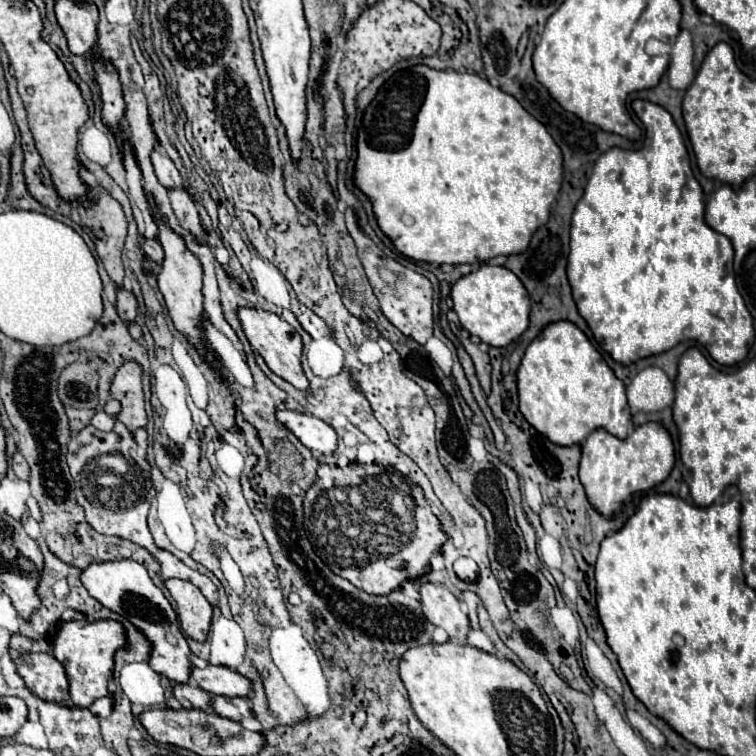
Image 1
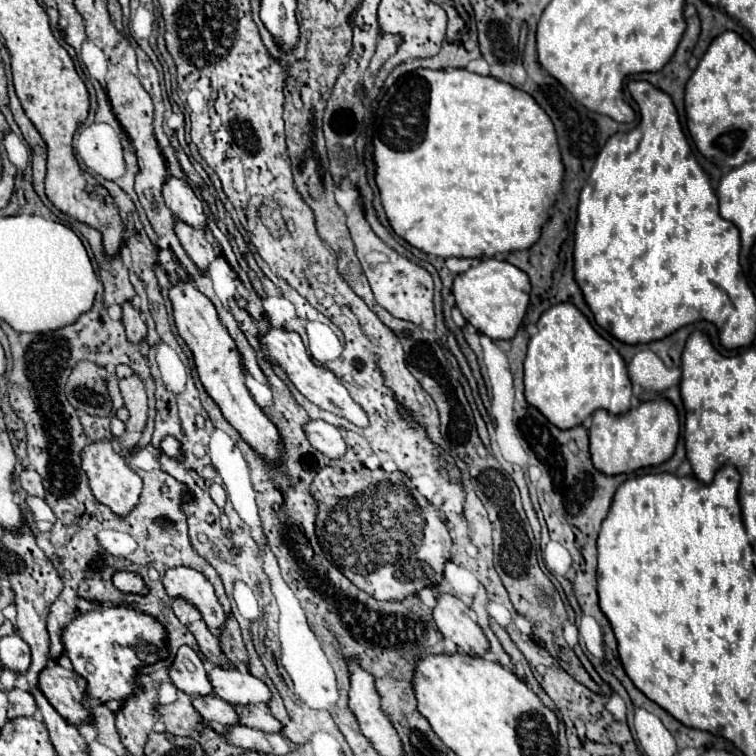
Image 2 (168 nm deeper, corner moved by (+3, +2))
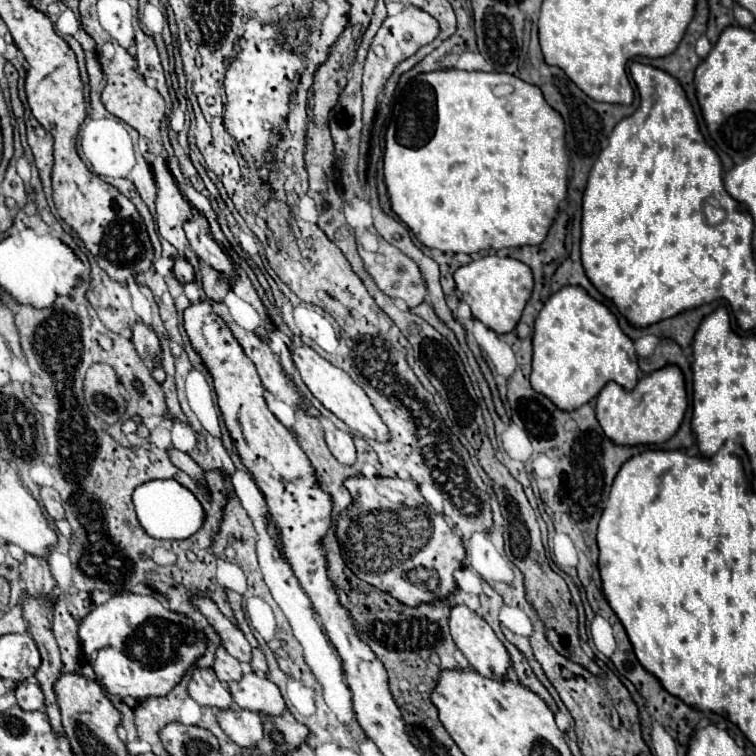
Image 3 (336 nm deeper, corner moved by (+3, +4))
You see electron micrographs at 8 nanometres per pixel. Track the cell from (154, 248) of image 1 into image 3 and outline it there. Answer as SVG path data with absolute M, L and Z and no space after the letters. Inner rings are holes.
M175 259L175 269L173 269L173 275L179 283L189 283L189 281L195 281L195 271L191 267L189 261L185 259Z

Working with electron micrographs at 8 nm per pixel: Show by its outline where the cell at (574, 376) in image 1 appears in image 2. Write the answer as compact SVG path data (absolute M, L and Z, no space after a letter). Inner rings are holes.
M571 303L547 309L537 321L537 333L529 339L525 357L525 399L557 429L573 429L589 415L605 409L625 415L631 407L631 381L621 355L589 325Z

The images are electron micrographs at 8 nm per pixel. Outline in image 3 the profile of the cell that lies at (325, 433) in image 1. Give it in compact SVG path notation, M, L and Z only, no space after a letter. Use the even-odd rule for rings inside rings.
M333 429L333 431L325 433L325 441L327 441L333 457L339 463L343 463L343 465L353 465L355 463L357 453L355 453L355 445L353 445L353 435L351 433Z

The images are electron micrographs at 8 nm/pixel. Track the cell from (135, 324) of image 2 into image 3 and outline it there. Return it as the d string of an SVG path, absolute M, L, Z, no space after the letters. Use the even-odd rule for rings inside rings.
M135 323L131 341L143 361L151 363L153 367L161 367L161 343L151 327L145 323Z

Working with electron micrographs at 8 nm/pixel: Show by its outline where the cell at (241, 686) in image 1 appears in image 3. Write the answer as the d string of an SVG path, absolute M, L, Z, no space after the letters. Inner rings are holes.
M255 673L243 675L239 683L235 681L229 685L229 691L241 709L267 715L283 715L287 711L279 687L267 677L259 677Z

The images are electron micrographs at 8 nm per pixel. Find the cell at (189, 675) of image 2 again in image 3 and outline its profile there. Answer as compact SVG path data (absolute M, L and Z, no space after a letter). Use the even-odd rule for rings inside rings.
M213 669L209 671L197 671L193 681L189 683L189 695L193 701L197 701L201 707L217 707L217 709L229 709L233 705L233 697L227 687L215 677Z

